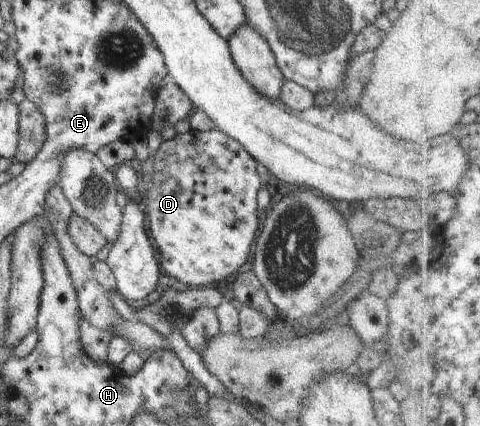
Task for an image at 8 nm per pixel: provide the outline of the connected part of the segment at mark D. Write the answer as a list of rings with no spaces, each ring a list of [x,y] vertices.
[[[215,128],[208,132],[189,130],[186,133],[177,134],[172,139],[164,140],[157,151],[154,152],[154,177],[149,188],[143,193],[143,209],[149,217],[151,235],[157,243],[157,261],[163,272],[175,277],[179,282],[187,283],[190,288],[203,288],[209,285],[227,284],[235,275],[248,266],[253,253],[253,243],[261,226],[262,217],[257,208],[257,191],[262,187],[262,181],[257,171],[258,161],[249,155],[249,152],[234,139]]]

